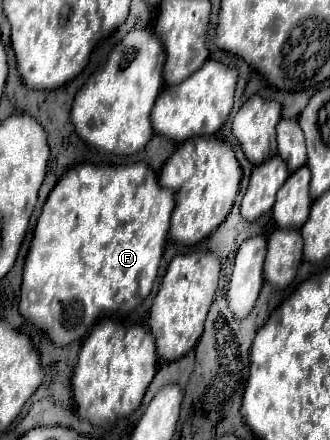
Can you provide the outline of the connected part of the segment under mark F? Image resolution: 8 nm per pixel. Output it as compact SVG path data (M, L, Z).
M145 162L131 166L73 166L51 190L37 220L23 268L19 314L41 328L55 346L83 340L105 312L135 310L151 292L163 256L175 194L161 188Z

